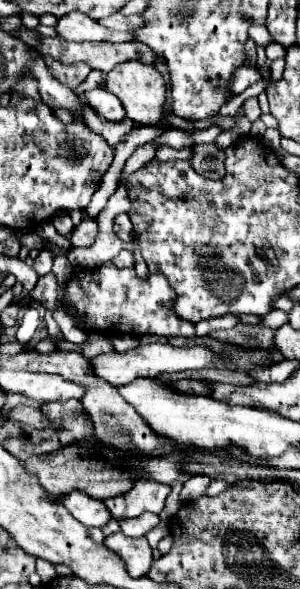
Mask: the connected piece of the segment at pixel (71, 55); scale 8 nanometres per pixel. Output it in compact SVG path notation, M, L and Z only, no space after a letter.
M18 29L16 35L24 43L28 43L30 47L40 49L42 55L50 53L50 57L54 57L54 59L58 59L62 63L68 63L68 65L72 65L72 63L86 63L92 69L100 69L104 73L110 73L114 69L114 65L124 63L124 61L132 61L132 59L136 59L140 63L146 63L146 65L154 65L156 63L154 51L148 45L138 43L138 41L128 41L128 43L108 43L108 41L104 41L104 43L68 43L68 41L64 41L60 37L40 37L40 35L30 33L26 29Z

